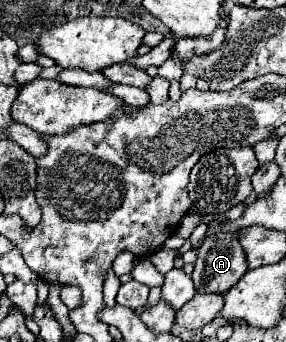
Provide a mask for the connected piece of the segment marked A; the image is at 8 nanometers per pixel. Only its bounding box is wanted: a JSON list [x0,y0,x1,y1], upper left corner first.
[191,235,245,293]

